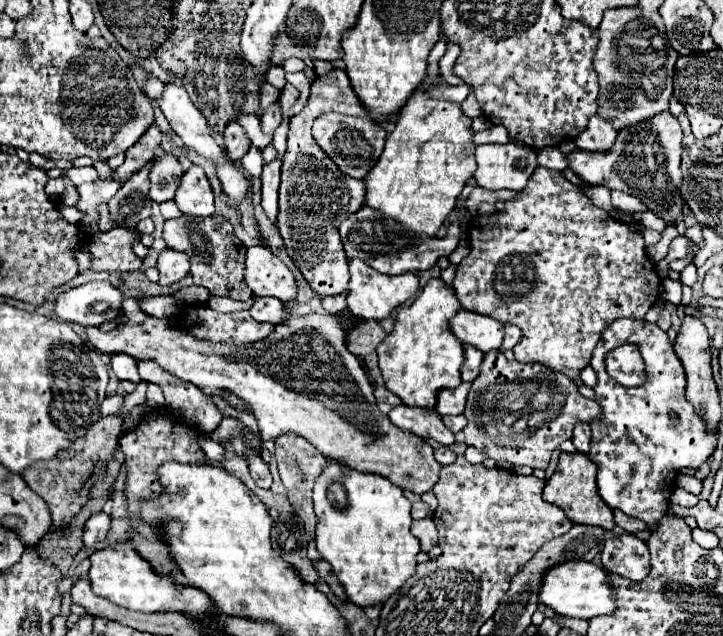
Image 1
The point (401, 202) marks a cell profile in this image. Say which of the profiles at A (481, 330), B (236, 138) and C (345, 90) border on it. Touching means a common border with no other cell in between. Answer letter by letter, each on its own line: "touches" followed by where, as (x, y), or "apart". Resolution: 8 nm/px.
A: apart
B: apart
C: touches (365, 192)

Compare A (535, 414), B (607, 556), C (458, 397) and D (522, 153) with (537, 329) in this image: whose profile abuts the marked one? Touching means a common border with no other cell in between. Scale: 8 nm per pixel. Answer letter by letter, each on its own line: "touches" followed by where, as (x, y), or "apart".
A: touches (547, 368)
B: apart
C: apart
D: touches (529, 178)

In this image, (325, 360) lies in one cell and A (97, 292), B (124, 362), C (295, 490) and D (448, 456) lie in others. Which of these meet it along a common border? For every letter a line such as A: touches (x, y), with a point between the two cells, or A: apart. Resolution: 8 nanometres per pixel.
A: touches (121, 304)
B: touches (127, 355)
C: touches (305, 439)
D: touches (436, 459)

